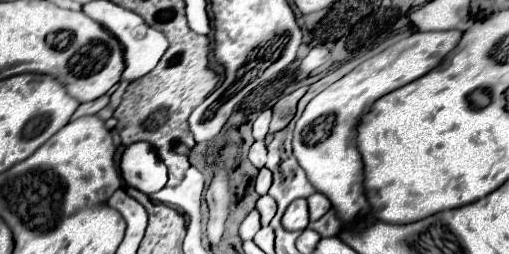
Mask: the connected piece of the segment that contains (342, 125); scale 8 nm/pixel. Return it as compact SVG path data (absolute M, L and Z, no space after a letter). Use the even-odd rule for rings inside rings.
M417 31L411 37L397 41L389 49L355 67L343 79L335 81L325 91L321 91L305 107L293 131L295 133L293 155L307 173L309 183L319 193L329 197L337 219L343 223L341 229L361 231L375 221L371 205L367 203L365 197L363 159L357 149L357 125L361 117L371 109L375 99L381 99L383 95L433 71L447 57L447 53L455 49L461 37L463 37L461 31L431 31L431 33Z

